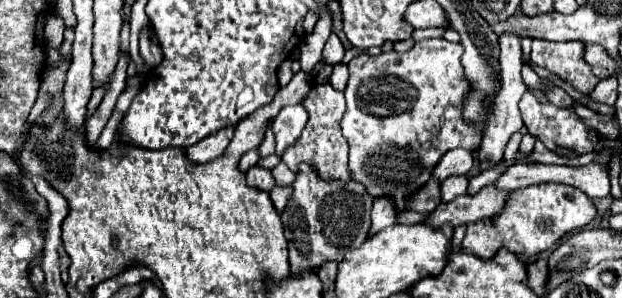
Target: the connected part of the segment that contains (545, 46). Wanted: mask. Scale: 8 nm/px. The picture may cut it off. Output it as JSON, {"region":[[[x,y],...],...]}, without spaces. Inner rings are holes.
{"region":[[[533,39],[531,61],[557,75],[561,81],[569,83],[575,91],[589,95],[601,79],[593,75],[593,69],[583,55],[585,45],[581,41],[555,43],[545,39]]]}

